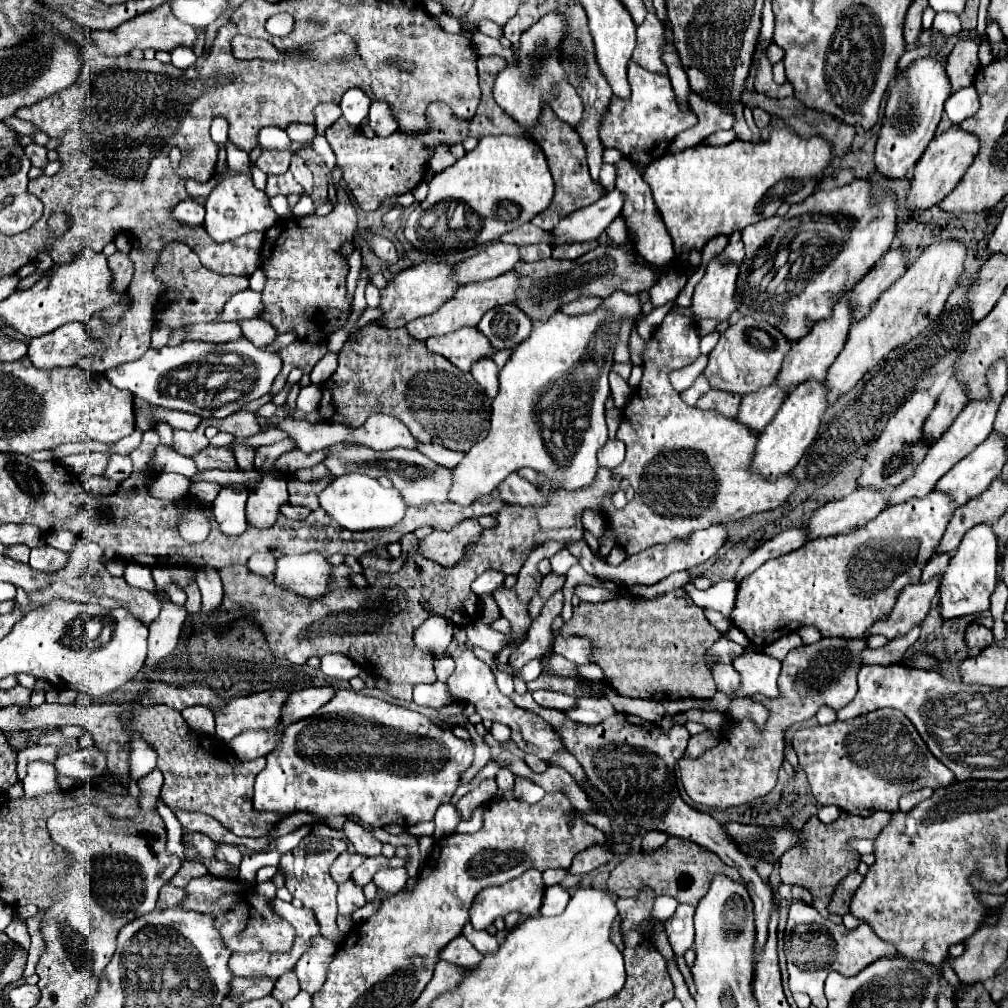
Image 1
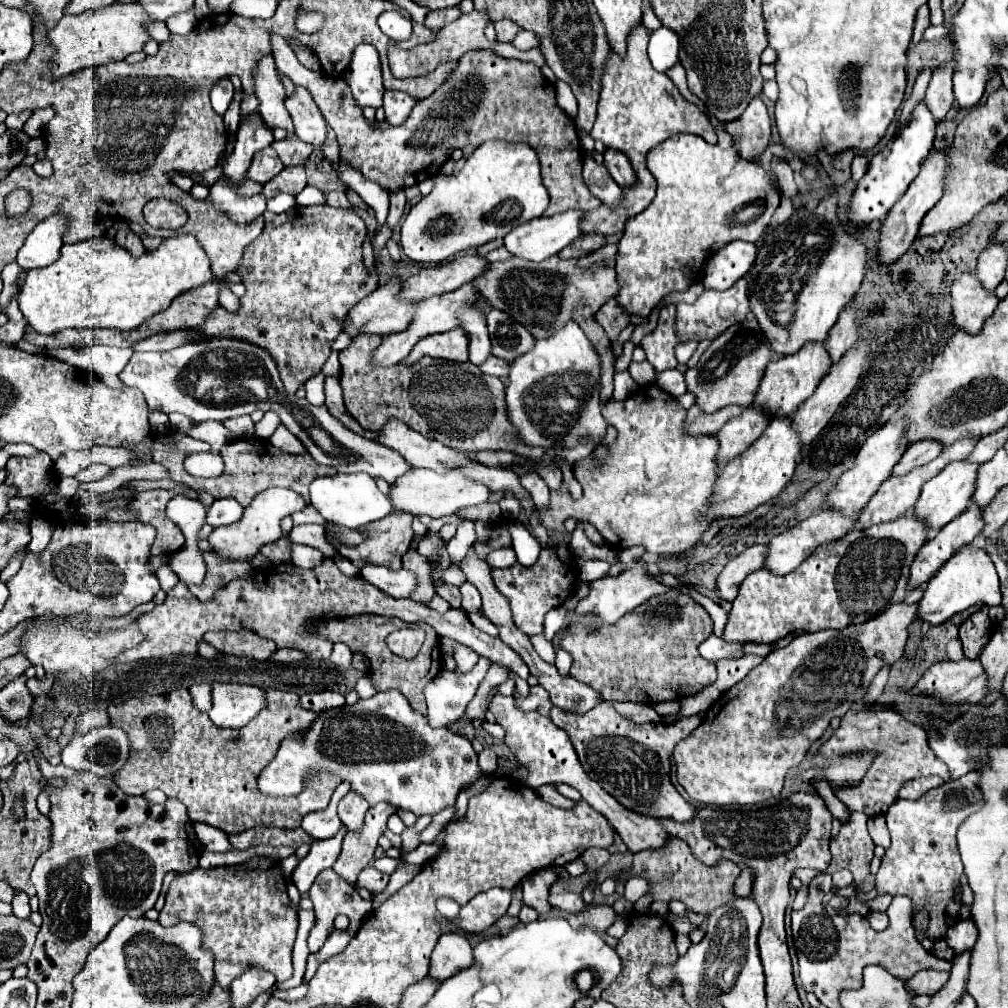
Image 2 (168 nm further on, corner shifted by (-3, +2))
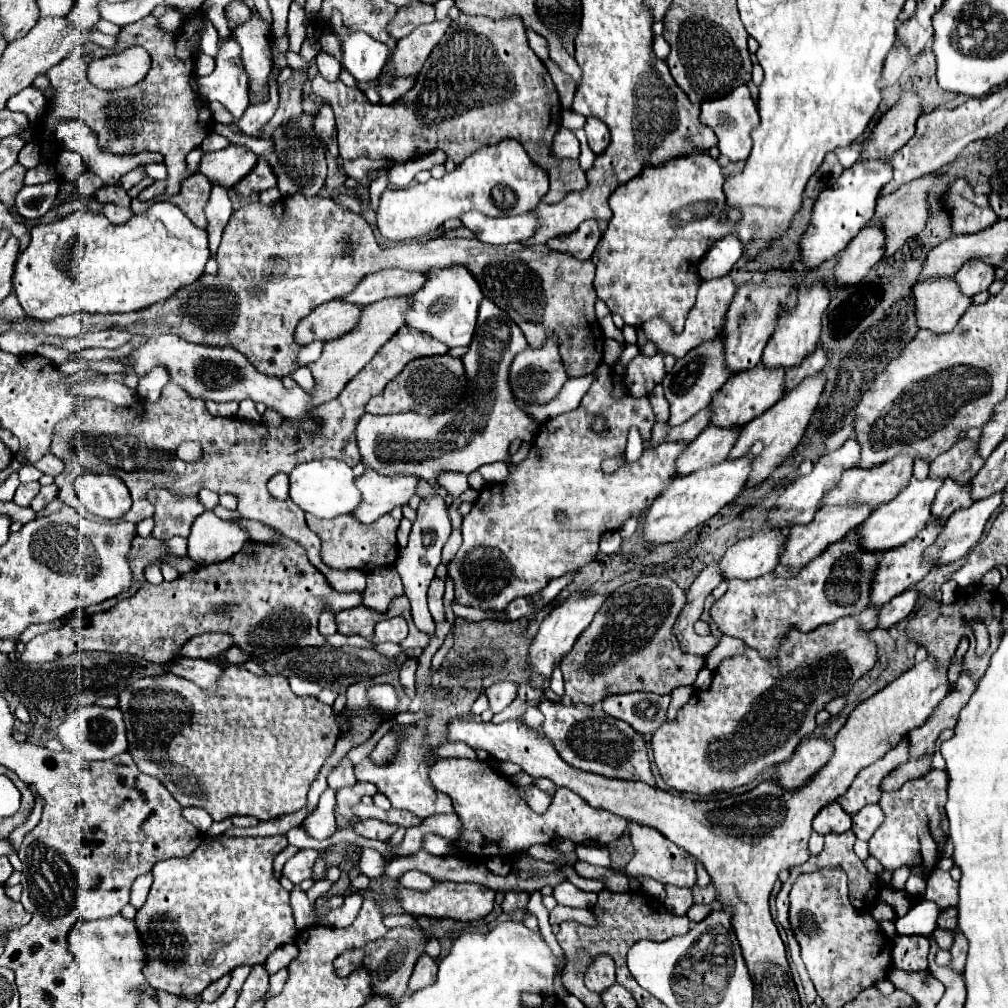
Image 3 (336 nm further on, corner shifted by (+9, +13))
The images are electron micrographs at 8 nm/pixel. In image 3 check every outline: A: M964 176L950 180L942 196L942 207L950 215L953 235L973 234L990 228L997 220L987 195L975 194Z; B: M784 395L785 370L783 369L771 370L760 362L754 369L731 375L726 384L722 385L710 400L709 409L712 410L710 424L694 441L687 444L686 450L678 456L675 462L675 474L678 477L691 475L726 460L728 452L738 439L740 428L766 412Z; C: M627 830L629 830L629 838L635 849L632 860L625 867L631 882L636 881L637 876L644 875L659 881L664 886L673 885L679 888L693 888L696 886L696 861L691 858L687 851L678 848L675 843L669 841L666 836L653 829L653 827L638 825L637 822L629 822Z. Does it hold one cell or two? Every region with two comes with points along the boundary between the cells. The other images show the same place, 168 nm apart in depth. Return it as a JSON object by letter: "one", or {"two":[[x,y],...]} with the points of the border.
{"A":"one","B":{"two":[[710,424],[715,424],[722,428],[737,427],[739,429]]},"C":"one"}

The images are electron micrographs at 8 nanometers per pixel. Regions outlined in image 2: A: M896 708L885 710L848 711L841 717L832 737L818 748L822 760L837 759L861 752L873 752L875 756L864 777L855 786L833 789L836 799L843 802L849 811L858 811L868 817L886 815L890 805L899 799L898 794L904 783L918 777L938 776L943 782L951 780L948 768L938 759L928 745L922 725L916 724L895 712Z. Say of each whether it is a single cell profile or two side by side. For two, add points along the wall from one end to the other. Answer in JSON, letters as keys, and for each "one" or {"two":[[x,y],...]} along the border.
{"A":"one"}

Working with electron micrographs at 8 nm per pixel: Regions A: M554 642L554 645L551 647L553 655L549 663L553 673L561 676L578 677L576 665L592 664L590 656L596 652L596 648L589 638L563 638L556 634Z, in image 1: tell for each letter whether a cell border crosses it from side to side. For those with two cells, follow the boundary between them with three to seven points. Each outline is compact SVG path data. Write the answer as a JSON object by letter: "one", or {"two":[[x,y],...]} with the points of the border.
{"A":{"two":[[553,653],[557,653],[575,665]]}}

